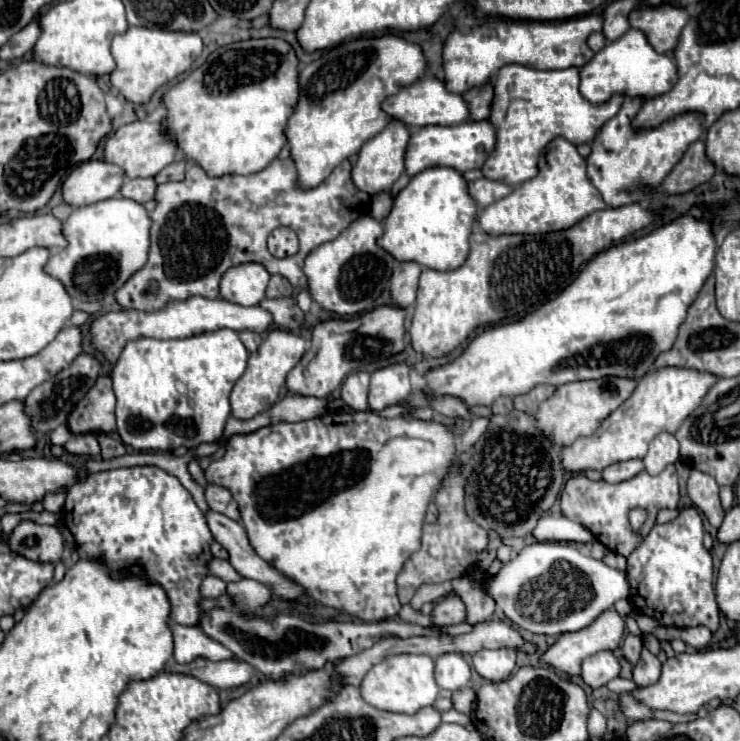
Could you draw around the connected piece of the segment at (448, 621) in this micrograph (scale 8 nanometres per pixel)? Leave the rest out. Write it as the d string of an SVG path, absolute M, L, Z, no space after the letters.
M452 595L448 597L444 603L440 603L436 609L434 609L434 623L440 623L442 627L446 625L458 625L466 619L466 605L462 601L460 595Z

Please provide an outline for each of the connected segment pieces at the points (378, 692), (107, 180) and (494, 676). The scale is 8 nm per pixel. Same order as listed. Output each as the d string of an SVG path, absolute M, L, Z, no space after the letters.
M390 655L384 663L372 667L360 683L360 691L366 703L380 707L382 711L414 715L422 707L434 705L440 687L434 681L434 659L428 655Z
M90 159L78 165L62 185L62 197L72 207L92 205L120 193L126 179L124 169L102 159Z
M480 649L472 655L474 669L488 681L504 681L516 669L516 651L512 649Z

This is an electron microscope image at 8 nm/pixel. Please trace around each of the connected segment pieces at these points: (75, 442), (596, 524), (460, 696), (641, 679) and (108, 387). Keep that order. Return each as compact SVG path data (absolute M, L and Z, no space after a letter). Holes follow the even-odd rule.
M74 435L66 445L66 451L70 453L78 453L78 455L98 455L98 443L94 439L94 435Z
M668 465L658 475L650 475L650 473L642 471L636 477L622 481L622 483L616 483L616 485L610 485L604 479L590 481L584 473L576 473L564 485L564 491L562 491L562 497L560 497L560 507L562 507L562 513L568 519L578 521L588 531L592 531L592 535L606 549L628 557L644 541L644 537L650 533L654 519L656 519L656 513L660 509L676 509L678 499L680 499L680 493L678 493L676 469L674 469L674 465ZM636 507L646 509L648 519L644 521L644 525L638 531L632 531L630 521L628 521L628 513Z
M466 687L466 689L458 691L458 693L454 693L452 701L454 701L456 711L462 711L462 713L470 715L474 711L474 707L476 707L476 693L470 687Z
M642 647L640 659L634 665L634 681L640 687L648 687L660 679L660 671L662 671L662 663L658 661L658 657L652 655L646 647Z
M104 375L96 381L96 385L86 395L86 411L80 417L80 427L72 427L74 433L80 431L102 431L114 433L116 431L116 417L114 417L114 391L112 381Z

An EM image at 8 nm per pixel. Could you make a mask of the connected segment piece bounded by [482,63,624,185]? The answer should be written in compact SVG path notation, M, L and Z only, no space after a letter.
M506 65L494 79L494 103L490 121L498 131L496 151L492 161L482 167L484 177L508 185L520 185L538 175L538 159L546 145L556 137L564 137L574 145L592 143L602 125L612 119L624 101L622 93L612 95L602 105L592 105L580 95L578 67L540 71L526 65Z

